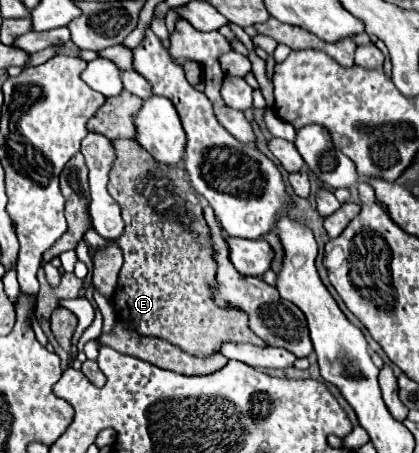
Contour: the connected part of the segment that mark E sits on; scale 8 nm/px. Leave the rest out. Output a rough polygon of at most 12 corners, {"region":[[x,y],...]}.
{"region":[[112,140],[126,224],[112,296],[140,336],[200,358],[268,344],[212,296],[216,260],[182,166]]}

